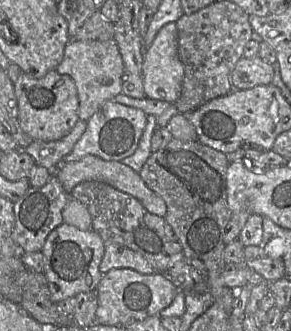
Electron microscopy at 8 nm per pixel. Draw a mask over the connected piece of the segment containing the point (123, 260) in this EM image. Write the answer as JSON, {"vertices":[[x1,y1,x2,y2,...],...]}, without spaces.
{"vertices":[[104,242,105,251,100,263,102,274,116,268,127,268,141,274,155,274,153,265,141,254,112,242]]}

